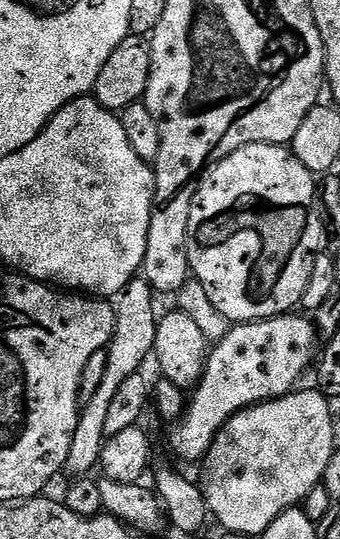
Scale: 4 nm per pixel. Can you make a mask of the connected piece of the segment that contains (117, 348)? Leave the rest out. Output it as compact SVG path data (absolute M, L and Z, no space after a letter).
M141 275L134 277L133 282L119 294L119 300L115 305L117 330L109 341L107 371L104 372L103 383L99 385L99 391L95 391L95 395L91 395L91 399L84 402L81 418L75 427L75 439L71 439L71 455L67 455L67 463L64 467L64 472L70 473L70 478L88 478L92 474L89 472L100 466L101 452L107 440L105 432L111 402L115 400L115 394L119 391L120 385L126 379L131 379L131 375L142 372L141 364L153 357L159 320L159 312L157 313L156 307L153 306L153 300L155 300L153 289Z

